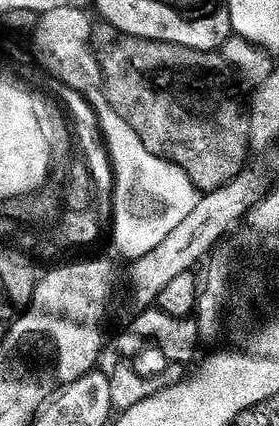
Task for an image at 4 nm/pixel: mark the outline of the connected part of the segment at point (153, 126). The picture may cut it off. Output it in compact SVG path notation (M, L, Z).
M102 21L94 24L92 37L98 54L105 60L105 90L109 105L113 105L117 117L122 117L125 125L141 137L141 145L145 145L149 153L180 167L200 193L220 191L244 174L247 155L252 154L251 113L248 104L243 104L240 80L222 54L129 37Z

